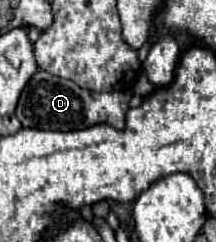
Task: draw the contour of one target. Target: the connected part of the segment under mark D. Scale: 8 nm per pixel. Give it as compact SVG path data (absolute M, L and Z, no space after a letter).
M38 69L20 95L16 117L20 119L22 127L44 129L44 131L76 131L76 129L86 129L102 123L114 129L124 129L130 99L132 99L130 91L96 93L96 91L78 87L70 79L62 79Z

